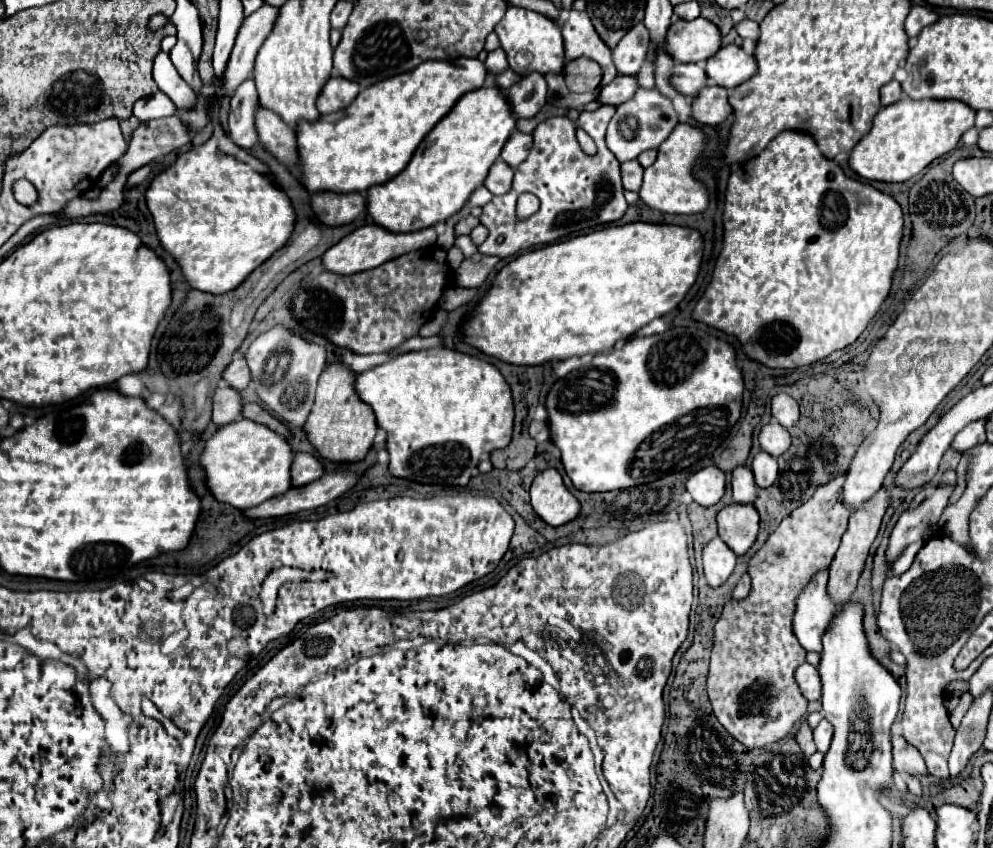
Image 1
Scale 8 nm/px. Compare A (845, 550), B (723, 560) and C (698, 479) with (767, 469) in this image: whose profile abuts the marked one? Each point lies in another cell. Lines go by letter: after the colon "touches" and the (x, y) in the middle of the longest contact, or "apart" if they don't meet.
A: apart
B: apart
C: apart

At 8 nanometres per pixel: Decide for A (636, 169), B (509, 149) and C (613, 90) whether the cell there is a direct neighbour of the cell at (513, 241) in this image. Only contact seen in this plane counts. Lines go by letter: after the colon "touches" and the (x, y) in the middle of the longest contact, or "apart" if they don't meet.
A: touches (621, 177)
B: touches (528, 152)
C: touches (609, 104)

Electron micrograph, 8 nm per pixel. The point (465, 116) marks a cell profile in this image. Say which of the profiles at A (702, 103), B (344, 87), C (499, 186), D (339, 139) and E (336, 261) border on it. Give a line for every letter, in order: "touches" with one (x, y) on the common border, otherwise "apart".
A: apart
B: apart
C: touches (488, 170)
D: touches (426, 135)
E: touches (401, 232)

